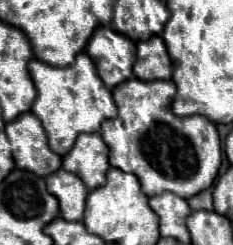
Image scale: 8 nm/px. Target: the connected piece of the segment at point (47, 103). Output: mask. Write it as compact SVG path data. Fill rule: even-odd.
M80 52L76 56L76 62L66 68L48 66L32 58L28 62L28 70L36 86L36 100L32 112L40 118L48 136L48 144L56 154L64 156L72 148L78 134L98 132L100 124L106 118L116 118L116 104L112 100L112 92L100 80L96 66L86 52Z

